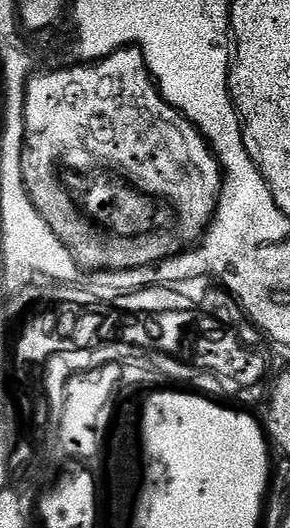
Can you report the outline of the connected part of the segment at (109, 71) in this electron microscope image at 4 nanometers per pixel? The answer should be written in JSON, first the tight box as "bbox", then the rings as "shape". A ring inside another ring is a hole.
{"bbox":[17,46,224,318],"shape":[[[138,46],[118,48],[102,60],[94,64],[76,64],[74,66],[56,67],[56,72],[39,70],[26,81],[25,94],[25,136],[21,141],[17,166],[21,183],[26,186],[23,196],[27,196],[27,204],[31,204],[31,212],[45,219],[51,236],[59,240],[59,248],[67,252],[67,260],[75,268],[75,280],[59,280],[59,276],[43,274],[43,282],[37,288],[39,294],[39,312],[59,318],[65,310],[95,306],[95,304],[119,304],[119,294],[123,290],[123,282],[115,282],[120,278],[149,278],[158,273],[155,265],[169,256],[179,253],[185,246],[200,241],[211,225],[218,198],[223,190],[224,175],[214,153],[191,121],[185,119],[176,108],[163,108],[159,104],[162,96],[147,69],[142,50]],[[59,163],[68,164],[79,172],[87,172],[90,168],[108,168],[111,174],[124,172],[141,193],[137,196],[119,196],[119,204],[111,205],[110,175],[99,176],[87,184],[83,192],[83,208],[99,224],[108,224],[115,232],[139,232],[150,228],[155,216],[151,213],[152,196],[167,196],[170,202],[179,204],[179,212],[183,212],[183,222],[177,230],[164,232],[158,227],[153,232],[143,232],[133,236],[114,236],[109,229],[98,232],[87,221],[87,216],[79,212],[73,204],[70,194],[58,188],[59,180],[55,167]]]}

